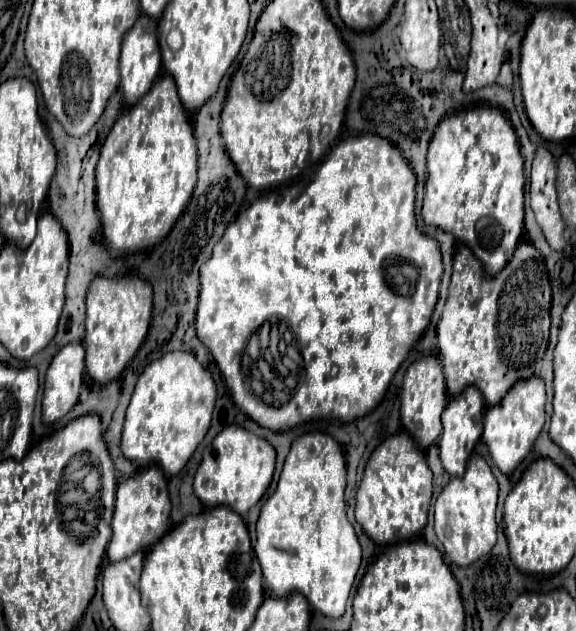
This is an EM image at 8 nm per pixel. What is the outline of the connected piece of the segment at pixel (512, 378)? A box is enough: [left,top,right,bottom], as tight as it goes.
[436,241,550,405]

